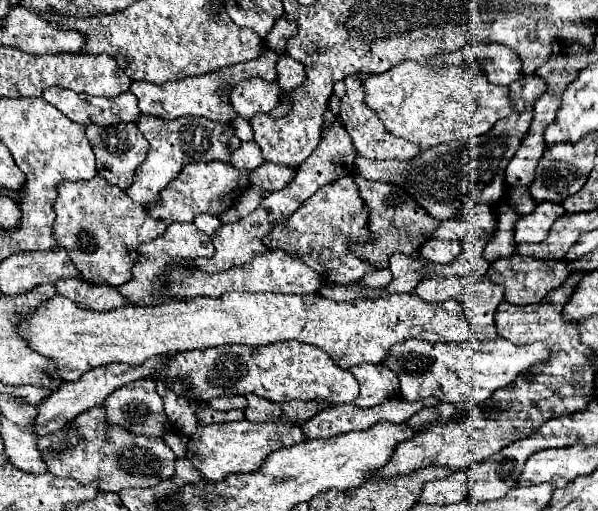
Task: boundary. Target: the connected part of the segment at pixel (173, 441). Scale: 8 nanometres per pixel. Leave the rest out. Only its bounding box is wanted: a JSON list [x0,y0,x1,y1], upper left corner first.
[162,432,186,458]

